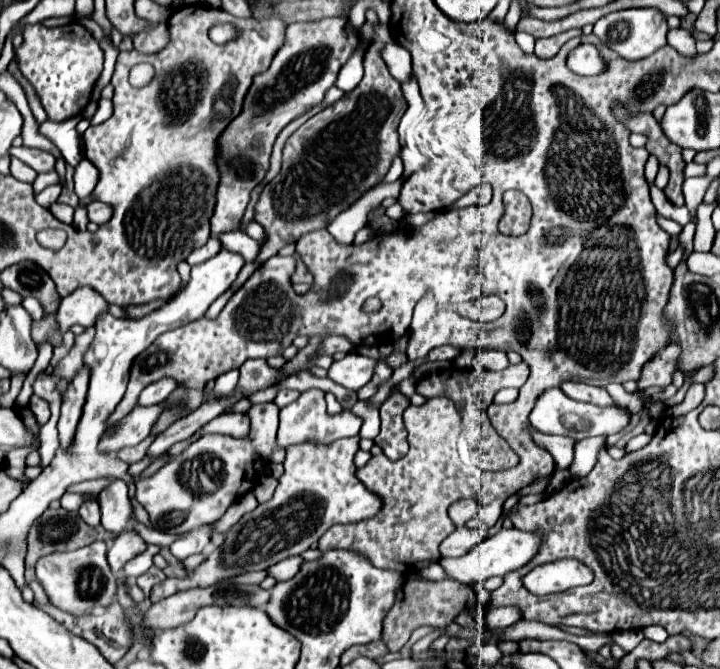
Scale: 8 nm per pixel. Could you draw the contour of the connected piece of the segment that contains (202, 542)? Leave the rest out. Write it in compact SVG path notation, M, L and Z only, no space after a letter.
M200 526L196 530L192 530L186 538L182 540L176 540L172 546L170 546L170 552L174 554L174 558L178 560L184 560L192 554L200 554L208 544L210 544L210 528L208 526Z

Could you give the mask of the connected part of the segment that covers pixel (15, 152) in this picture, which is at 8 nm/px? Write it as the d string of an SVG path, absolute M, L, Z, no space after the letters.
M26 146L10 148L10 156L26 162L37 173L52 172L54 170L54 164L56 164L56 158L50 152L36 150L36 148L26 148Z

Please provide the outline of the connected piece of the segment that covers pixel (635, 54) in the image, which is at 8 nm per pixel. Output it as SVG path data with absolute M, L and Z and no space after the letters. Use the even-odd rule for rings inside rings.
M630 8L630 10L620 10L612 12L598 20L593 25L592 33L601 39L612 50L616 50L622 58L626 60L642 60L662 46L666 46L666 34L668 34L668 24L666 16L656 10L656 8ZM616 24L616 40L610 40L610 32L614 30Z

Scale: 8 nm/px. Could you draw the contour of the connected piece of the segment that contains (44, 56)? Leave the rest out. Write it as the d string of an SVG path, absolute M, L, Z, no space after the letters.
M42 24L24 26L24 42L16 50L20 70L36 88L42 106L52 122L64 122L78 116L90 102L94 84L102 72L104 52L98 40L82 24L66 24L60 28L46 28Z

